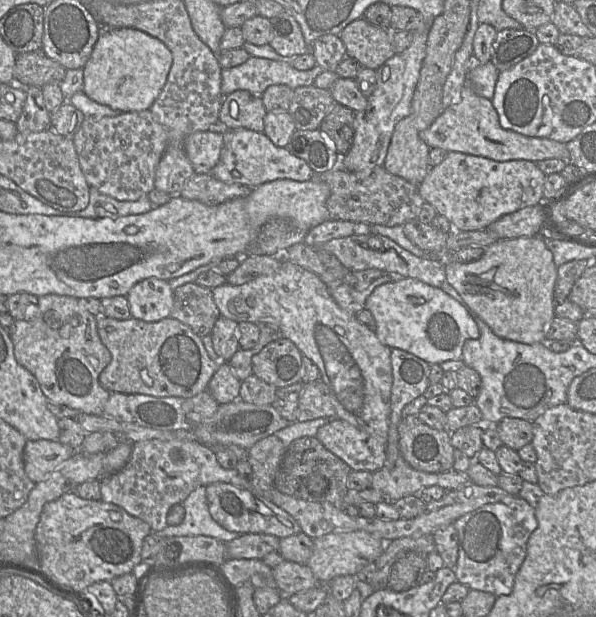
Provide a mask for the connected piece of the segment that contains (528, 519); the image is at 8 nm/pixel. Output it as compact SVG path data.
M519 496L486 504L454 522L458 534L458 558L454 573L459 583L496 597L509 595L526 554L527 543L538 521L535 508Z

